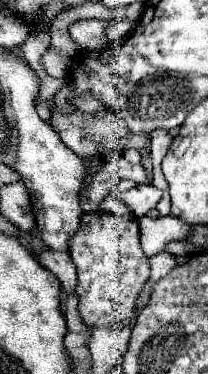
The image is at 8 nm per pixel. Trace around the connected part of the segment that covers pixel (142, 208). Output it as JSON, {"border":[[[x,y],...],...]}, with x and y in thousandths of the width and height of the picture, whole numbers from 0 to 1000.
{"border":[[[659,495],[582,521],[582,537],[630,559],[649,580],[707,575],[726,559],[755,553],[764,532],[774,532],[774,511],[745,505],[736,495]]]}

